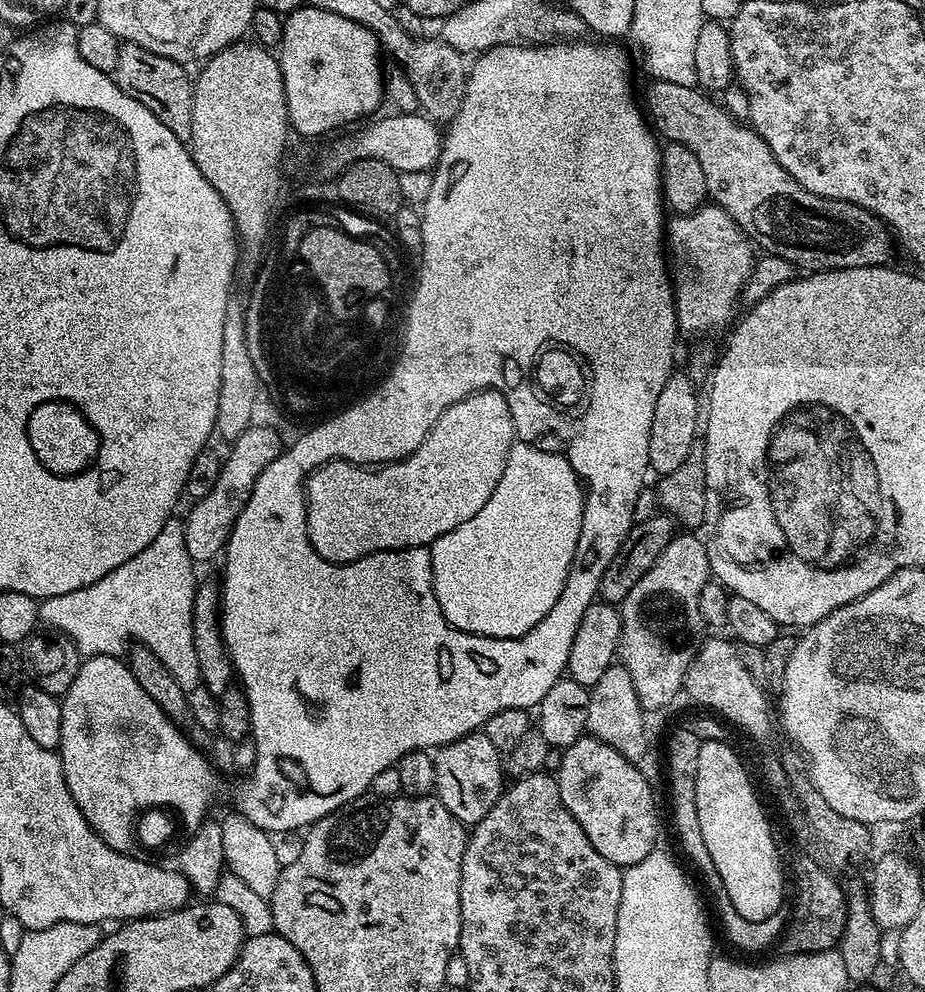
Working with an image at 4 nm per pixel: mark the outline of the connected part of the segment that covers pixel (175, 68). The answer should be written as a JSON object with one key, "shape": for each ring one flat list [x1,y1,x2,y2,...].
{"shape":[[129,44,120,45,120,57,114,73,119,88,126,94,135,96,162,126,170,126,179,140,188,142,191,138,191,119,193,117,194,98,193,81,188,78,189,69,176,60,166,58,162,54,154,54,150,50,142,50,142,46]]}

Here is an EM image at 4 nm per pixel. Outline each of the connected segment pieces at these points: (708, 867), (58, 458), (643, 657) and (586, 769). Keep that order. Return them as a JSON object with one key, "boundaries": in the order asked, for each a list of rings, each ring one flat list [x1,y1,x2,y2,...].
{"boundaries":[[[684,726,668,736,668,760,666,756,666,780,668,776,668,792,672,795,672,824,676,827,676,836,680,839,680,848,696,863,698,871,704,875,712,896,716,899,716,908,720,911,720,920,724,923,724,932,732,944,737,944,744,952,760,952,772,943,781,939,786,927,786,916,783,911,775,912,762,922,750,922,734,910,734,902,730,902,730,894,726,894,726,886,722,886,722,878,718,878,718,870,714,870,714,861,710,858,710,850,706,850,706,842,702,838,702,826,698,823,698,750,701,741,691,727]],[[52,400,38,405,27,422,28,441,47,473,56,476,76,475,91,467,100,449,100,439,92,424,67,401]],[[677,534,668,543,666,550,662,550,654,566,650,566,650,570,646,570,646,574,638,578,634,590,630,590,630,594,626,594,626,598,618,606,622,622,618,662,623,668,630,670,634,690,638,690,640,705,645,710,664,708,676,695,681,695,684,679,688,676,688,667,691,666,705,635,703,632,706,630,706,623,700,612,699,596,709,580,707,543,701,537,699,540,696,534]],[[579,736,569,748,559,753,560,765,554,769,558,794,562,794,564,809,571,814,574,822,582,826,586,838,610,862,627,866,642,862,657,847,656,835,660,832,660,820,656,817,656,796,652,793,653,785,639,772,633,761,627,760,614,746,606,746,596,736]]]}

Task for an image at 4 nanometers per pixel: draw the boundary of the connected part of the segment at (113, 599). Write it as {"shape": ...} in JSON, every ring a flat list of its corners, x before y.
{"shape":[[169,526,161,530,158,538,154,538,154,542,146,546,146,550,138,550,138,554,130,558,130,562,122,562,122,566,98,578,98,582,82,590,70,590,70,594,43,597,39,601,39,623,57,632,66,633,74,642,76,651,84,658,100,655,123,657,129,647,128,640,136,640,132,642,158,654,162,666,170,670,172,677,185,690,192,690,195,684,201,683,192,626,198,580,195,570,192,569,195,568,194,561,186,550,183,527,174,528]]}

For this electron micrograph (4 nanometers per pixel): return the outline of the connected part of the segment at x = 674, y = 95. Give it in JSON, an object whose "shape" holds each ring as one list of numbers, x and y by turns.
{"shape":[[653,79,648,88,648,93,645,94,643,103,648,103,647,111,650,113,651,123,654,125,655,131,659,133,661,137,667,138,669,141,682,144,694,150,694,154,698,158,699,164,702,166,702,170,706,173,706,186,708,187,708,195,711,203,717,204,719,208,724,208,726,214,730,214,730,218,734,218,734,222,739,228,744,229,745,233,757,245,760,244,764,247,763,251,768,254,775,254,786,258,786,262,796,265,797,269,807,270,809,273,813,272,833,272,839,268,879,268,887,265,888,260,892,256,892,244,894,248,894,236,890,231,887,224,884,223,880,217,875,216,870,210,866,210,862,206,854,206,850,202,842,202,841,200,831,200,825,196,819,196,818,194,810,194,810,190,806,190,802,187,797,180,786,171,786,169,780,165,778,158,774,158,774,154,770,150,770,146,765,142,762,137,756,133,756,129,749,126,747,123,736,120,728,113,727,108,724,107,723,103,714,101,715,99,709,98,699,87,690,86,678,86,672,82,660,81]]}

